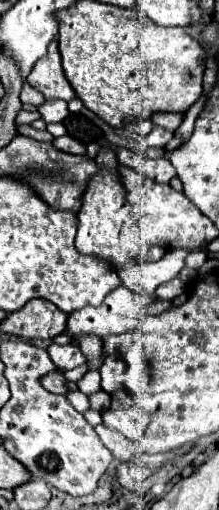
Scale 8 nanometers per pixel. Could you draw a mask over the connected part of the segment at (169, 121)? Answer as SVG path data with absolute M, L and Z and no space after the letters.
M157 112L151 116L151 122L155 126L161 126L165 130L177 130L181 124L183 116L181 114L173 114L173 112Z

